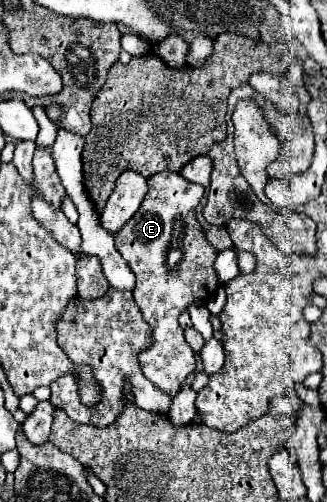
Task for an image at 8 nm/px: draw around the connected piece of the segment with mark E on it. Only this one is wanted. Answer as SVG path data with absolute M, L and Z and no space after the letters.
M163 171L159 175L149 177L147 185L149 185L149 191L147 191L139 211L115 235L115 247L137 277L133 297L143 313L143 319L153 329L153 345L147 351L139 353L139 365L143 369L143 375L151 383L155 383L155 387L159 387L167 395L175 397L175 393L181 389L185 377L195 369L195 355L193 355L191 347L185 343L183 329L179 327L177 317L185 311L187 305L191 305L193 301L207 301L209 295L213 295L219 289L217 273L213 269L217 251L211 251L211 245L203 239L203 231L195 219L195 207L199 205L203 191L205 191L201 185L187 183L187 179L183 179L179 173L171 173L171 171Z

